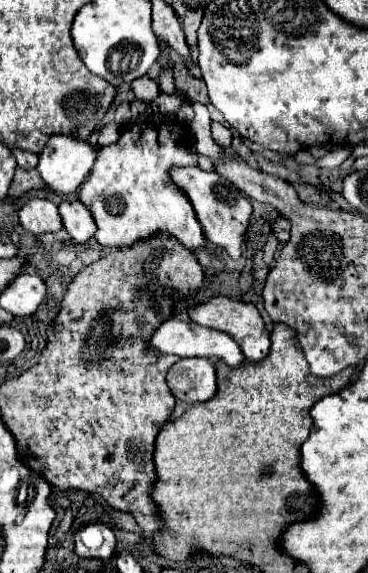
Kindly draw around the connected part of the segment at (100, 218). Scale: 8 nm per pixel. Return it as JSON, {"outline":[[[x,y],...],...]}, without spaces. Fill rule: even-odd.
{"outline":[[[155,112],[145,122],[147,124],[139,122],[139,124],[125,126],[123,132],[121,132],[121,138],[115,144],[99,148],[95,166],[89,172],[87,180],[81,184],[79,200],[89,208],[91,216],[97,224],[95,240],[103,248],[117,250],[117,248],[129,248],[135,242],[141,242],[141,240],[147,240],[147,238],[151,238],[159,232],[165,232],[165,234],[177,238],[187,250],[197,252],[199,248],[203,248],[207,244],[203,228],[201,228],[201,224],[195,216],[195,210],[193,210],[189,198],[173,182],[169,172],[175,164],[197,164],[199,154],[195,152],[193,146],[187,144],[187,128],[183,124],[179,124],[175,118],[167,118],[159,112]]]}

